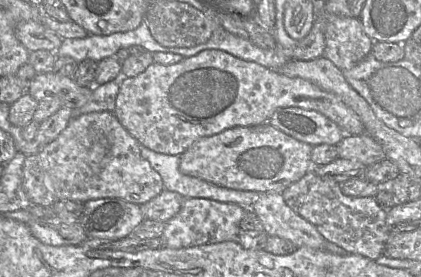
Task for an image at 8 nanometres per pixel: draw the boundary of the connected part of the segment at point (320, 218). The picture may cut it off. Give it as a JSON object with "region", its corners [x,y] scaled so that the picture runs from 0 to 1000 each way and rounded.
{"region":[[[743,614],[732,617],[710,650],[675,679],[667,700],[677,733],[708,776],[743,809],[772,866],[796,877],[824,913],[860,921],[884,939],[910,921],[917,870],[926,852],[917,816],[919,765],[898,740],[888,711],[824,708],[812,697],[803,657],[762,639]]]}

